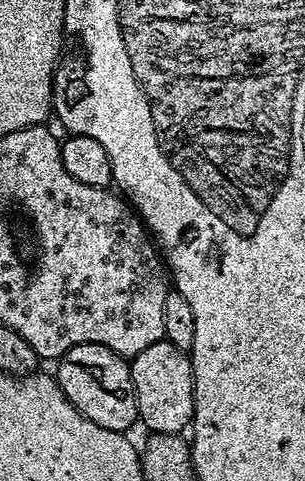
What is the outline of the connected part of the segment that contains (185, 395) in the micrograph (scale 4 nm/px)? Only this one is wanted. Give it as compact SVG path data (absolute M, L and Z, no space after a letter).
M163 340L150 343L146 351L131 358L130 364L139 424L141 426L144 424L149 434L183 434L192 424L192 412L194 411L191 356L185 350L174 347L168 341Z

